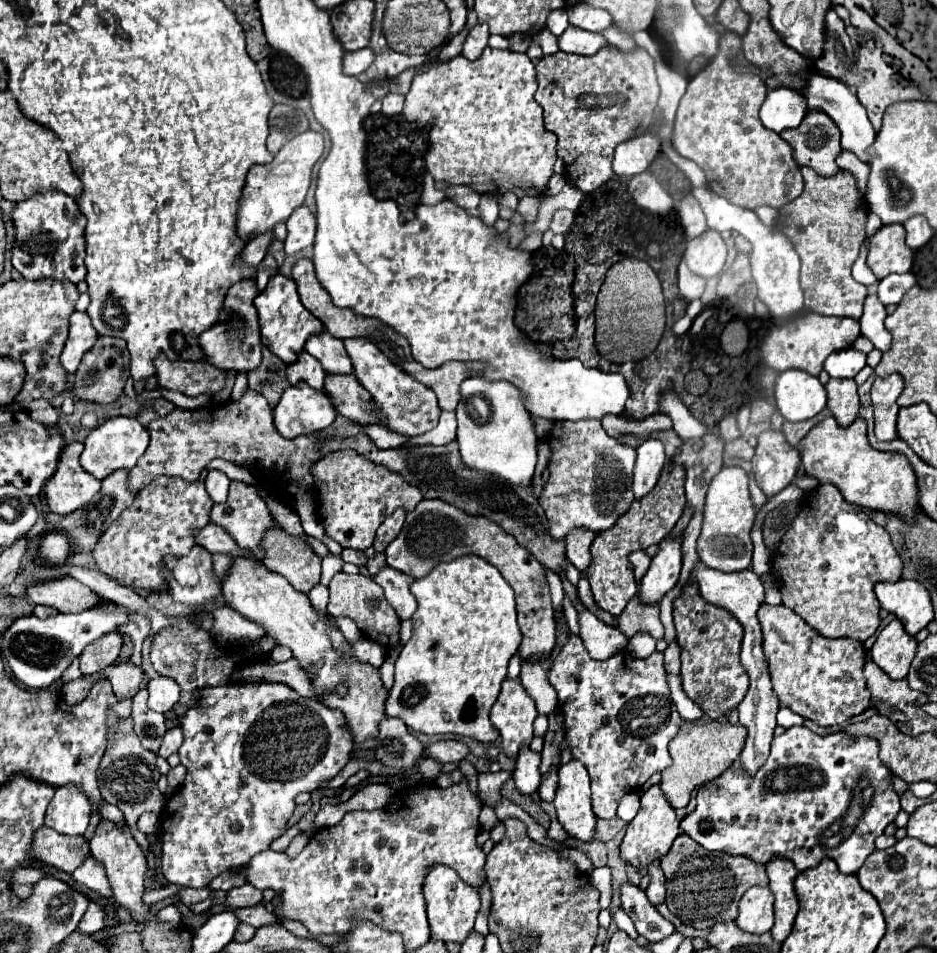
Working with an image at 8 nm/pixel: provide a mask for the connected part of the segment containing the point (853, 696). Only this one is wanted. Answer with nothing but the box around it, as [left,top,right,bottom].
[757,603,871,727]

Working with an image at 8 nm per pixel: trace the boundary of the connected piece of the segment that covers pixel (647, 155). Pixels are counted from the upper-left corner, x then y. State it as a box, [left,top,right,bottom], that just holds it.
[613,133,661,179]

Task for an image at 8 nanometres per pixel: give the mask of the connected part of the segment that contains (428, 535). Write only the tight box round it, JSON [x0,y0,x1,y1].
[385,499,555,659]

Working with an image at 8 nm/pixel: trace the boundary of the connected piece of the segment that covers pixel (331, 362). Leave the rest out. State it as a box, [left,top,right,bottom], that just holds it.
[305,331,355,375]

